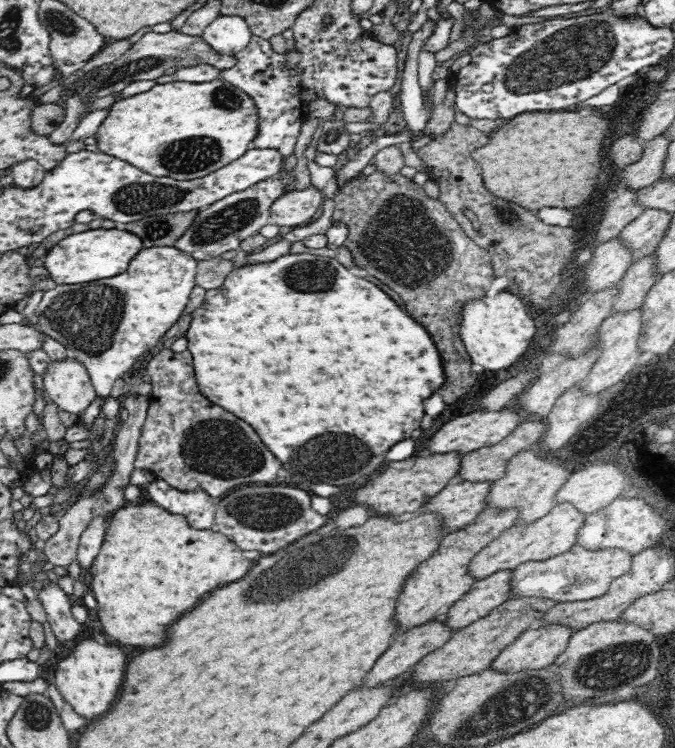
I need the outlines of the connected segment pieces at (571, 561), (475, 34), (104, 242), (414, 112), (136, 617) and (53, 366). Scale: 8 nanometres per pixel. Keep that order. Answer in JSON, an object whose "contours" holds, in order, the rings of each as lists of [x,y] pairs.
{"contours":[[[[574,545],[568,552],[538,562],[519,564],[510,576],[511,599],[542,598],[555,603],[591,600],[608,592],[611,582],[632,566],[632,555],[616,548],[591,551]]],[[[482,2],[477,8],[477,15],[474,16],[470,11],[464,8],[462,19],[464,27],[460,38],[450,41],[446,48],[434,52],[435,60],[439,64],[445,60],[456,58],[458,54],[462,55],[469,52],[480,42],[484,42],[489,38],[489,32],[495,26],[507,26],[510,30],[522,26],[523,24],[530,24],[532,20],[544,20],[541,16],[508,16],[500,15],[488,3]]],[[[83,228],[78,234],[66,236],[39,262],[50,273],[56,285],[89,283],[100,278],[110,278],[126,272],[128,262],[142,250],[142,240],[130,232],[122,232],[118,228],[90,229]]],[[[428,19],[428,22],[422,28],[414,33],[413,40],[408,46],[408,55],[405,60],[404,69],[401,72],[401,102],[404,112],[404,119],[408,121],[408,128],[412,133],[422,133],[432,114],[434,114],[434,104],[427,108],[424,106],[424,97],[422,97],[422,88],[418,85],[417,64],[418,52],[424,47],[424,42],[428,36],[434,32],[434,20]]],[[[154,501],[127,502],[110,514],[106,534],[98,556],[92,562],[92,578],[87,581],[96,597],[98,619],[104,632],[126,646],[158,646],[166,640],[168,626],[178,620],[194,602],[210,590],[210,586],[222,582],[236,582],[241,579],[252,563],[242,555],[242,550],[227,536],[214,528],[198,530],[192,528],[186,516],[174,514]]],[[[73,356],[50,360],[42,378],[49,398],[59,406],[59,410],[72,414],[82,415],[98,395],[87,368]]]]}

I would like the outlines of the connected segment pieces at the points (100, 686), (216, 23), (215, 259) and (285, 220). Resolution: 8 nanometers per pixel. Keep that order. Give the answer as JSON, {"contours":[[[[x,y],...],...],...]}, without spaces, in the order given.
{"contours":[[[[94,639],[77,640],[67,657],[58,662],[55,670],[55,686],[64,701],[69,702],[80,716],[94,720],[110,710],[120,684],[124,680],[126,654],[118,646],[104,646]]],[[[218,15],[203,32],[208,44],[220,54],[233,55],[248,46],[252,31],[241,16]]],[[[210,256],[206,260],[196,260],[195,285],[204,290],[220,288],[224,284],[226,277],[234,270],[233,261],[218,256]]],[[[313,184],[304,189],[288,190],[271,204],[269,223],[278,224],[282,229],[301,226],[316,214],[323,197]]]]}

